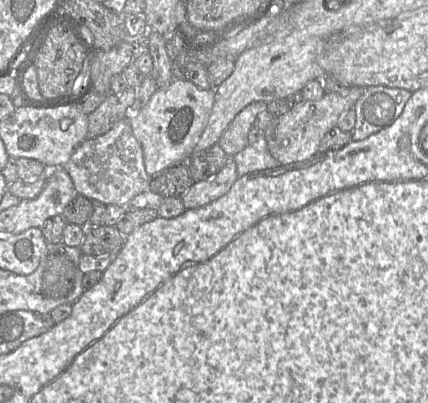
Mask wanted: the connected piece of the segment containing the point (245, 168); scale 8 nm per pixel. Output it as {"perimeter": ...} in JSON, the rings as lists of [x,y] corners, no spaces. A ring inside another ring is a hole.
{"perimeter":[[[260,135],[255,143],[248,144],[232,158],[236,164],[238,177],[281,166],[270,154],[264,135]]]}

